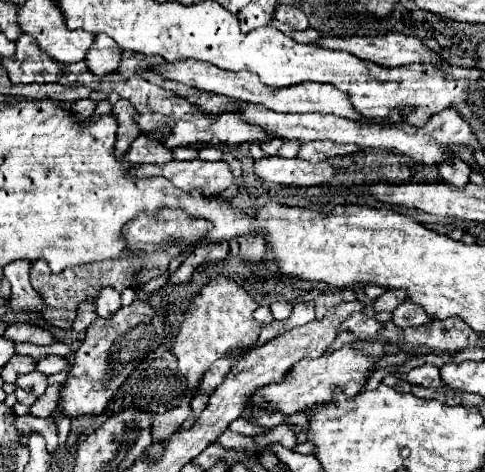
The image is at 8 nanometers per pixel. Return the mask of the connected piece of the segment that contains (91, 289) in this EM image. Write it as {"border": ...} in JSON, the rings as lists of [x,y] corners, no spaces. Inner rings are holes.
{"border":[[[158,209],[156,213],[138,213],[134,219],[130,219],[124,227],[122,233],[129,241],[130,257],[122,259],[112,259],[112,261],[100,261],[100,263],[86,263],[86,265],[76,265],[76,267],[66,267],[62,273],[52,273],[48,265],[38,259],[32,263],[30,269],[30,283],[36,289],[36,293],[44,299],[44,311],[40,313],[46,325],[60,327],[60,329],[70,329],[78,305],[82,301],[94,301],[104,287],[114,287],[116,291],[122,291],[126,287],[136,289],[146,285],[150,279],[156,279],[168,271],[168,263],[178,257],[180,253],[192,251],[192,247],[206,237],[206,233],[212,229],[212,223],[206,219],[196,219],[188,215],[182,209]],[[136,248],[136,253],[142,253],[138,257],[132,255],[132,249]]]}

